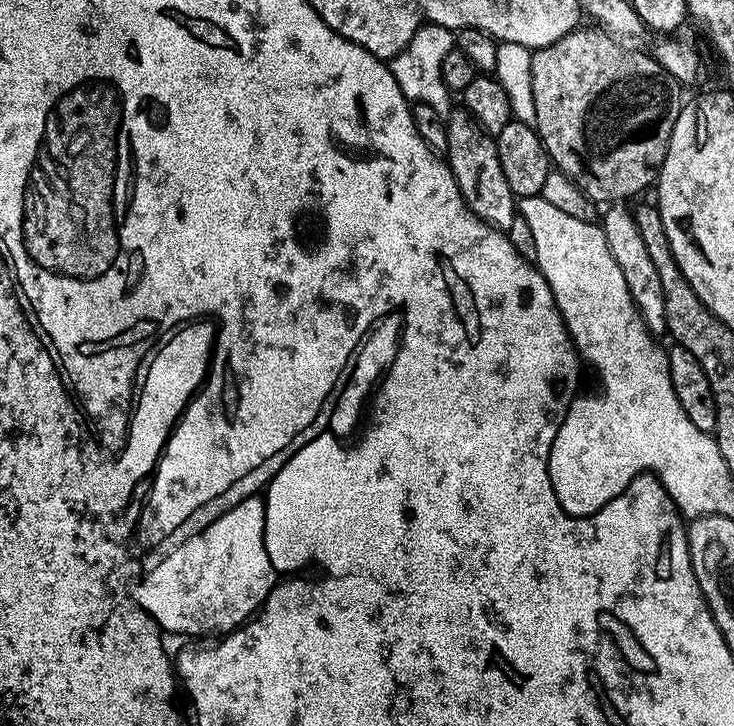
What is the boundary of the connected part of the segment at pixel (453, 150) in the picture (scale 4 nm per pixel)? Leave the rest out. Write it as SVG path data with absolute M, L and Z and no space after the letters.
M467 110L453 111L447 117L446 123L446 163L458 182L458 190L468 204L468 209L490 227L506 230L518 215L518 200L506 183L506 174L502 174L502 162L498 162L495 139L480 127L480 123Z

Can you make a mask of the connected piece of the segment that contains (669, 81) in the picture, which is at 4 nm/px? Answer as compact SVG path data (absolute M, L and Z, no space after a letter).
M587 26L575 28L570 34L558 38L558 42L533 51L530 62L530 82L533 83L534 114L536 115L534 127L536 133L540 135L540 140L544 143L545 150L548 151L549 161L575 183L589 200L593 202L600 202L600 200L624 202L627 201L627 196L636 196L643 188L650 187L649 189L651 189L657 183L660 168L664 165L666 158L670 134L674 130L674 122L678 122L678 114L682 107L682 99L680 100L682 86L673 76L666 74L666 70L662 70L660 63L647 51L635 52L632 49L635 47L625 46L616 37L609 36L603 28L588 27L592 28L587 28Z

